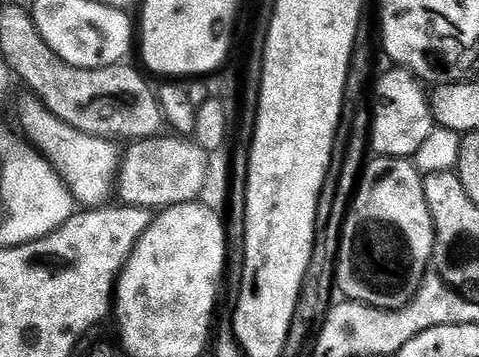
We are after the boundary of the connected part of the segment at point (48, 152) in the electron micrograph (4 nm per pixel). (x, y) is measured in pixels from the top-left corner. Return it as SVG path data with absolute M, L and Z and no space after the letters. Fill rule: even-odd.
M31 101L24 107L20 115L19 126L32 127L28 135L36 135L36 131L48 131L52 139L40 139L39 153L51 163L52 167L60 174L60 179L68 187L73 200L81 208L97 209L105 206L108 199L108 182L110 184L117 178L121 164L121 152L116 152L117 144L107 139L98 139L86 135L77 128L57 119L39 101Z

